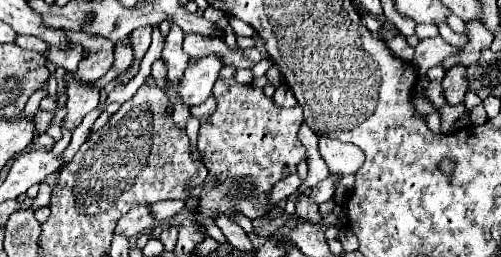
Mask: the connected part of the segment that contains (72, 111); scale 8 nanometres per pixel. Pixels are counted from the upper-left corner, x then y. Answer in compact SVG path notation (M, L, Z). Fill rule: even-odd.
M71 81L69 89L67 89L67 115L61 121L61 131L63 137L59 141L55 141L53 145L53 153L63 153L71 141L71 133L75 131L75 127L81 123L81 119L93 111L99 103L99 93L91 91L89 87L81 85L83 81Z

